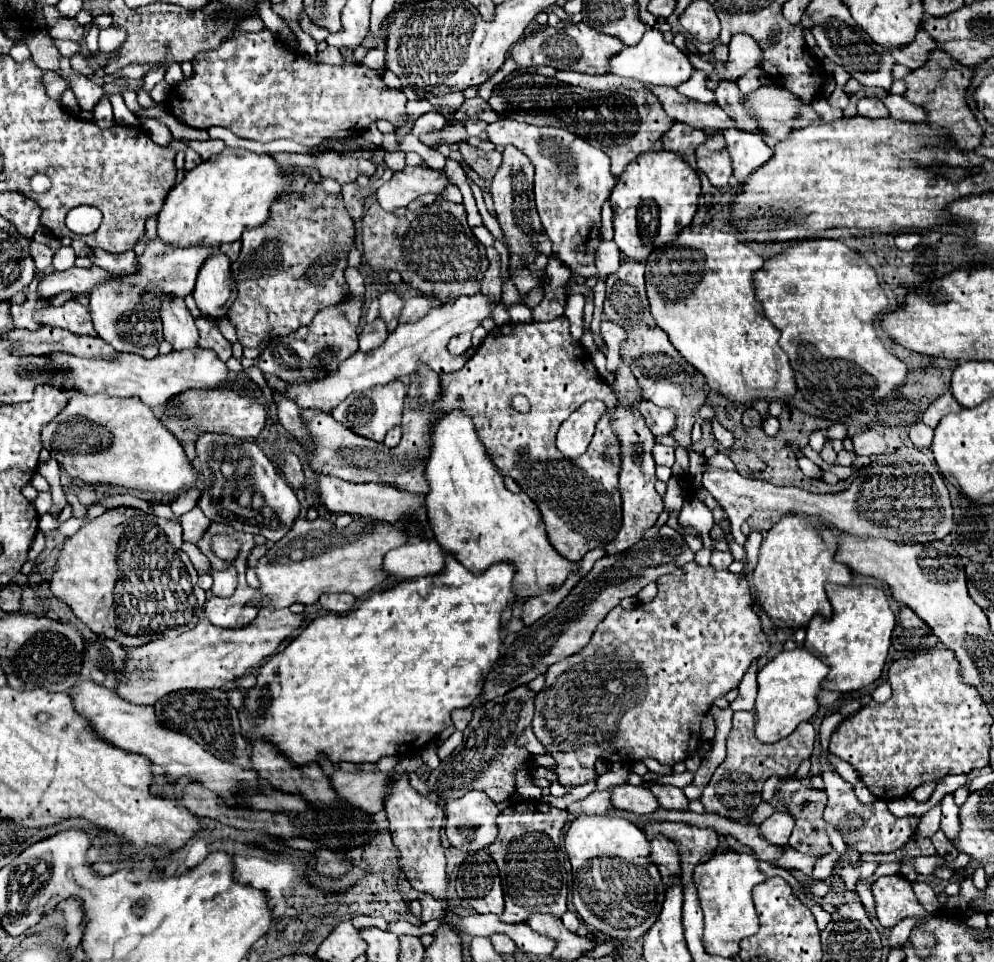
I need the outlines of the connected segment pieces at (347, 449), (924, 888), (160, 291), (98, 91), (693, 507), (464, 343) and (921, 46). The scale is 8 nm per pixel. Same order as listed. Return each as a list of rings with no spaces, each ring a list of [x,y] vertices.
[[[412,373],[403,408],[402,441],[394,449],[388,449],[382,443],[368,441],[360,435],[354,435],[348,427],[334,421],[330,413],[316,411],[316,409],[302,409],[300,419],[302,419],[304,429],[310,435],[310,449],[302,445],[302,451],[304,451],[304,457],[310,469],[314,473],[334,475],[334,477],[340,477],[352,483],[374,481],[374,483],[390,485],[394,489],[402,489],[408,493],[428,493],[428,483],[424,479],[424,465],[430,453],[428,425],[432,421],[432,411],[428,407],[420,407],[412,403],[418,397],[418,387],[420,387],[418,377]]]
[[[914,881],[914,883],[912,883],[912,889],[914,889],[918,901],[922,903],[922,907],[924,907],[928,913],[938,913],[938,909],[942,909],[942,905],[940,905],[938,899],[936,899],[936,893],[932,891],[932,887],[930,887],[928,883]]]
[[[154,237],[150,245],[146,245],[142,255],[136,255],[138,269],[134,273],[124,273],[124,275],[112,275],[104,283],[96,285],[88,295],[90,295],[90,317],[94,323],[94,329],[98,331],[98,337],[102,337],[108,345],[112,345],[118,351],[130,351],[138,353],[142,357],[154,357],[158,353],[158,345],[162,343],[162,319],[158,317],[158,297],[186,297],[192,293],[196,275],[202,267],[202,263],[210,257],[212,249],[204,245],[194,245],[194,247],[174,247],[166,245],[162,239]]]
[[[60,57],[60,77],[68,83],[68,89],[74,93],[80,109],[84,111],[92,111],[94,105],[104,95],[100,85],[96,85],[92,79],[70,67],[68,57]]]
[[[692,497],[692,499],[684,501],[684,507],[682,507],[680,517],[678,517],[678,523],[698,529],[704,547],[714,551],[714,539],[710,537],[710,529],[714,525],[714,517],[712,517],[712,511],[698,497]]]
[[[460,333],[460,335],[454,335],[452,339],[450,339],[450,343],[448,343],[448,351],[452,353],[452,355],[462,355],[472,343],[470,343],[470,333]]]
[[[920,31],[920,33],[916,33],[914,41],[906,43],[904,47],[898,47],[898,49],[886,49],[886,53],[890,53],[896,63],[906,65],[908,69],[916,69],[916,67],[924,65],[926,55],[932,49],[936,49],[936,43],[932,41],[932,37],[928,33]]]

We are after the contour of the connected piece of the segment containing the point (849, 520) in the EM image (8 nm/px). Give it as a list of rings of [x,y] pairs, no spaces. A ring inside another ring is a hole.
[[[902,447],[870,463],[866,469],[860,469],[858,479],[854,479],[854,483],[838,495],[816,495],[798,487],[776,487],[766,481],[746,479],[738,471],[712,467],[706,467],[702,475],[702,485],[728,513],[734,541],[741,546],[745,546],[747,541],[747,536],[741,530],[742,524],[752,515],[754,509],[778,511],[782,515],[818,515],[830,525],[846,529],[848,533],[856,533],[860,537],[886,537],[902,543],[928,543],[942,539],[952,531],[954,525],[952,505],[944,479],[936,463],[926,457],[918,447]]]

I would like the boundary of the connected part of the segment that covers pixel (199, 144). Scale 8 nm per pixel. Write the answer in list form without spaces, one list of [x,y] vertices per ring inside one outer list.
[[[186,139],[184,143],[188,143],[190,149],[200,153],[200,157],[204,161],[214,157],[214,155],[218,155],[218,153],[222,153],[222,149],[224,149],[224,141],[220,141],[220,139],[208,139],[208,141],[188,141]]]

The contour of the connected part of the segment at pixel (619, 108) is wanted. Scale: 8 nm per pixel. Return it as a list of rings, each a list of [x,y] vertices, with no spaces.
[[[520,73],[508,81],[502,81],[498,87],[492,89],[488,103],[500,117],[514,117],[518,121],[534,123],[534,125],[562,127],[562,129],[590,141],[594,147],[602,149],[612,159],[612,173],[616,177],[626,169],[626,165],[630,161],[634,161],[638,155],[650,151],[652,145],[658,141],[658,137],[662,137],[674,125],[674,119],[668,117],[660,99],[656,99],[648,87],[642,87],[642,89],[616,87],[612,91],[586,91],[582,87],[566,85],[566,83],[558,81],[556,77],[544,77],[538,73]]]

